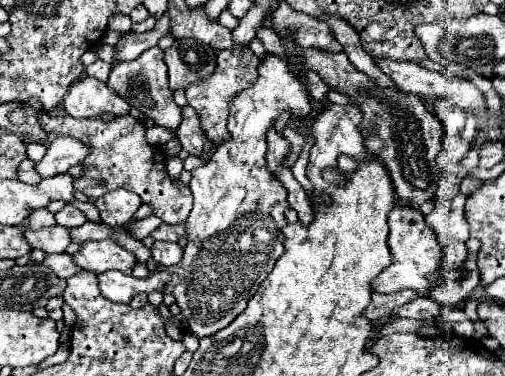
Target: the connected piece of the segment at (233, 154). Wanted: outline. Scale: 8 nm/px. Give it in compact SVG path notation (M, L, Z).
M266 53L260 59L258 75L260 77L254 85L242 89L242 93L238 93L234 101L230 101L230 117L228 117L230 139L216 145L216 151L210 157L210 161L192 171L192 179L188 187L194 197L194 207L186 221L188 243L184 247L182 261L172 267L156 269L146 279L136 279L132 275L124 275L118 271L106 271L98 275L100 291L106 299L114 303L130 303L132 297L138 293L150 293L150 291L172 293L176 297L180 311L190 323L190 333L196 337L206 337L228 327L246 309L246 303L250 301L250 297L254 297L262 281L270 275L270 271L274 269L274 263L284 253L282 227L286 225L284 211L288 209L288 201L286 201L284 185L276 179L276 175L266 165L266 151L268 151L266 131L274 127L276 119L284 111L292 115L294 119L292 127L298 127L312 111L312 105L310 105L306 87L300 81L300 73L290 67L286 57Z

